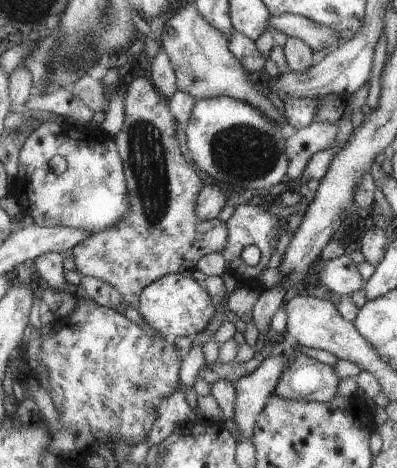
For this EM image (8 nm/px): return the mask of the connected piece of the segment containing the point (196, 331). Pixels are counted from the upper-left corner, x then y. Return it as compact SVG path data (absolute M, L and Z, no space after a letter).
M172 273L156 279L140 293L137 310L143 319L158 332L158 336L173 339L178 336L200 335L209 325L217 308L206 289L190 275Z

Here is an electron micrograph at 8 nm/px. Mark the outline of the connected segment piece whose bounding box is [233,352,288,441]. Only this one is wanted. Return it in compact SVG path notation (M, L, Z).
M282 352L279 356L268 357L252 374L235 382L236 404L233 421L240 440L251 440L256 419L274 392L286 365L287 357Z

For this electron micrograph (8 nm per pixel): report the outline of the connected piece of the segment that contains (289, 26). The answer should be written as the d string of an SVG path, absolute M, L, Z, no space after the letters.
M290 13L271 15L269 26L287 34L288 37L305 42L313 50L316 63L319 63L328 53L334 52L342 42L338 31L300 15Z

